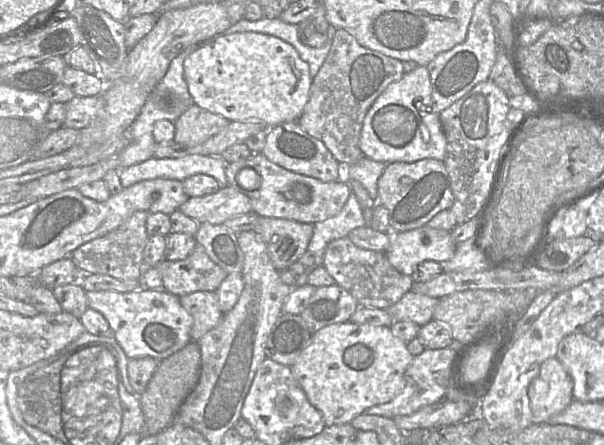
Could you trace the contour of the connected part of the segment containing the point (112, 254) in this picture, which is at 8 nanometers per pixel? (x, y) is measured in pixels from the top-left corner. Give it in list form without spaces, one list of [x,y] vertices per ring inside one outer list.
[[[137,211],[109,233],[75,249],[71,257],[81,274],[103,274],[127,282],[141,282],[144,271],[144,248],[148,240],[146,220],[149,212]]]

